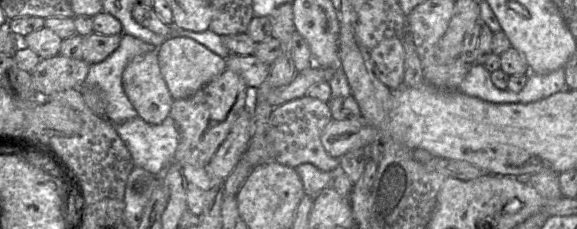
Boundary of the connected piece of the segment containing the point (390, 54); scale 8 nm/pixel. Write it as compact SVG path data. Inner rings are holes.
M400 36L384 39L370 50L375 76L390 90L400 88L404 80L405 50Z

